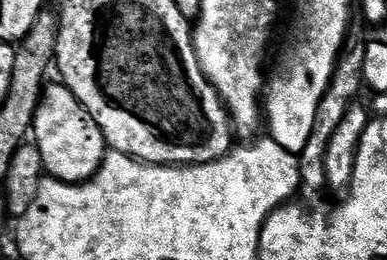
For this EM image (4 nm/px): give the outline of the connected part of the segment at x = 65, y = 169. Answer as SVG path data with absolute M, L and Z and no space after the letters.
M62 83L48 84L35 112L33 144L41 151L43 168L47 177L55 177L70 185L88 181L101 167L103 154L109 146L103 139L101 127L85 111L85 107Z

